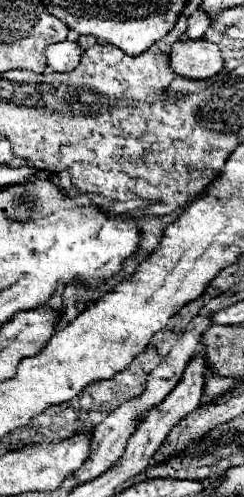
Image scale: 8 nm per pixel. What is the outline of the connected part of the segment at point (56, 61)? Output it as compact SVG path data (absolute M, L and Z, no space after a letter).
M62 41L46 47L48 67L54 71L72 71L80 63L82 47L76 41Z

